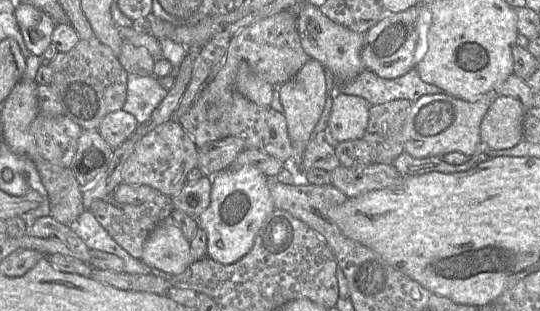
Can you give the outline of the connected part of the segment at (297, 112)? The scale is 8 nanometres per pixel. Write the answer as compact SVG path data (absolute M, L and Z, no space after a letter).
M309 59L291 79L279 86L279 95L292 145L290 163L301 169L304 152L311 139L313 129L322 114L327 98L324 67L317 60Z

